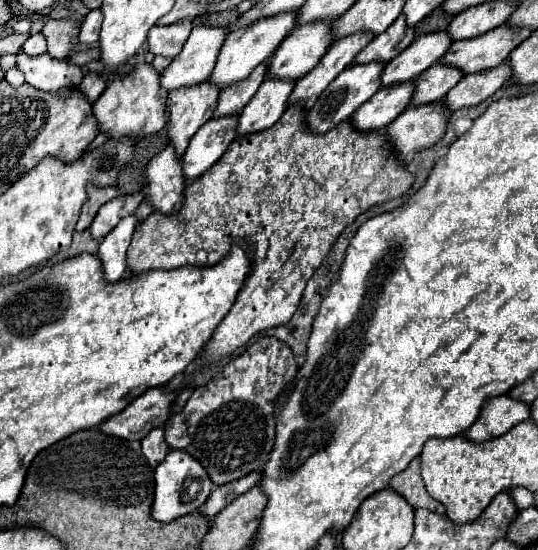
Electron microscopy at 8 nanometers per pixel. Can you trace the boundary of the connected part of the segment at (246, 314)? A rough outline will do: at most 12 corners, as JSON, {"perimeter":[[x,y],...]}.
{"perimeter":[[304,107],[152,211],[132,273],[252,273],[202,351],[288,323],[338,235],[412,187],[386,131]]}

